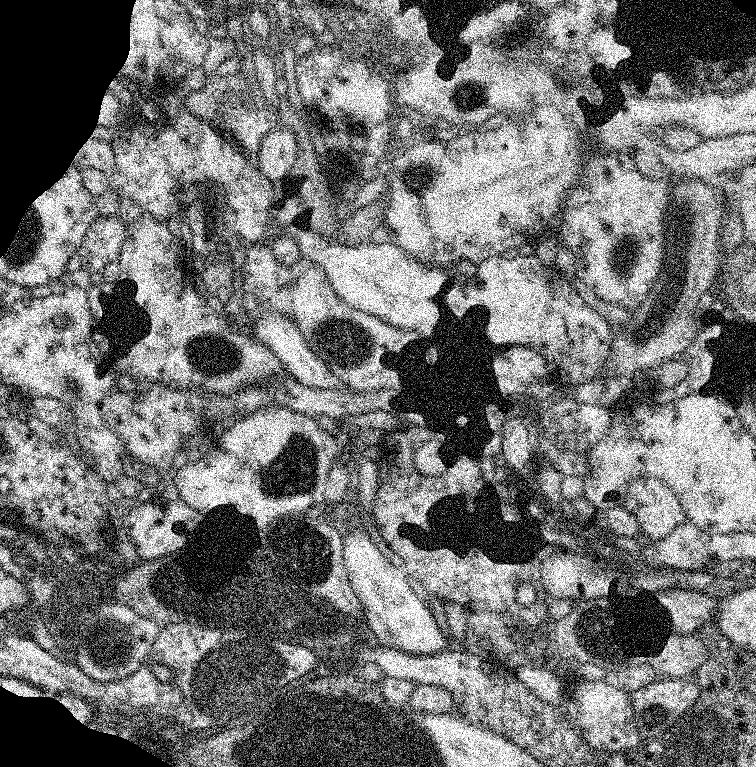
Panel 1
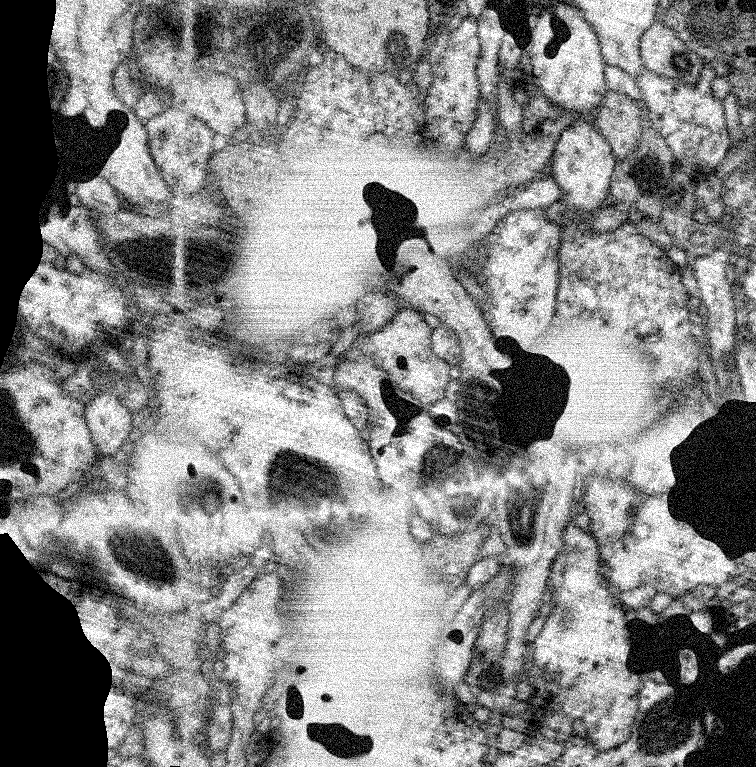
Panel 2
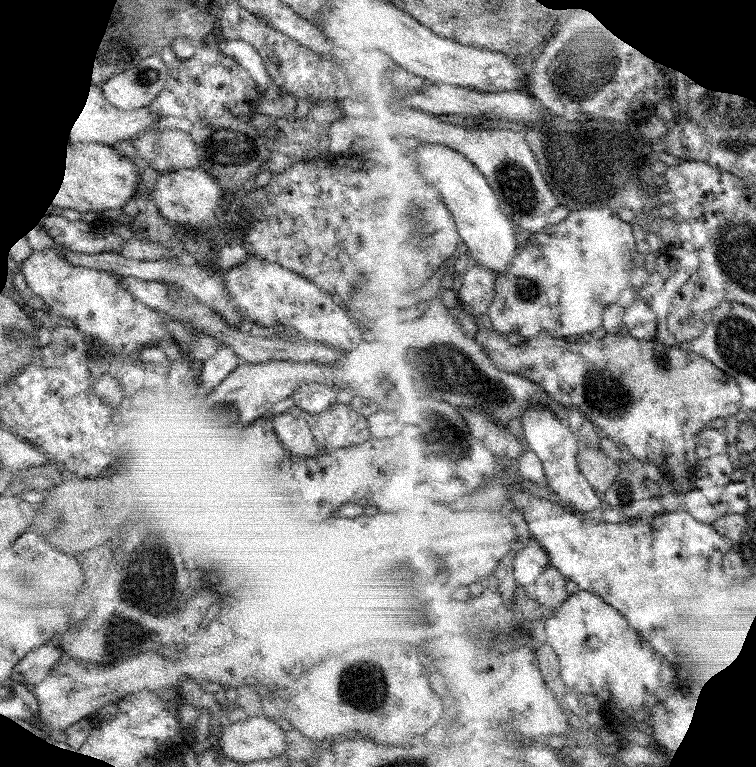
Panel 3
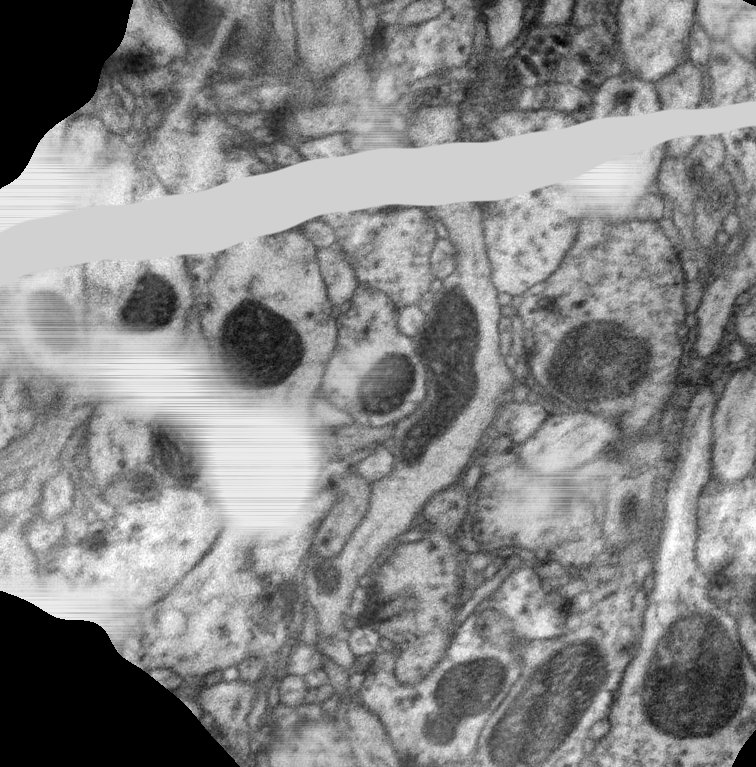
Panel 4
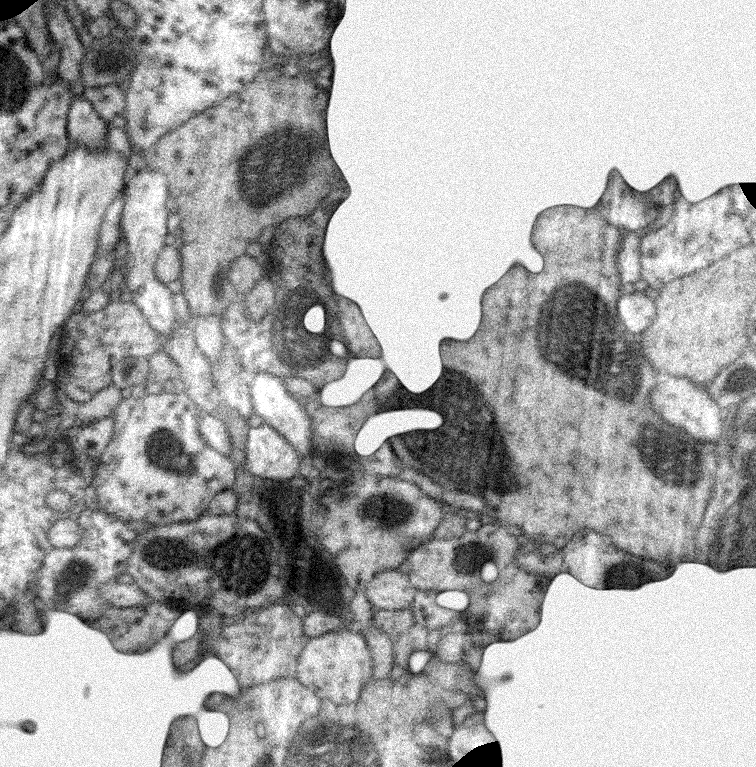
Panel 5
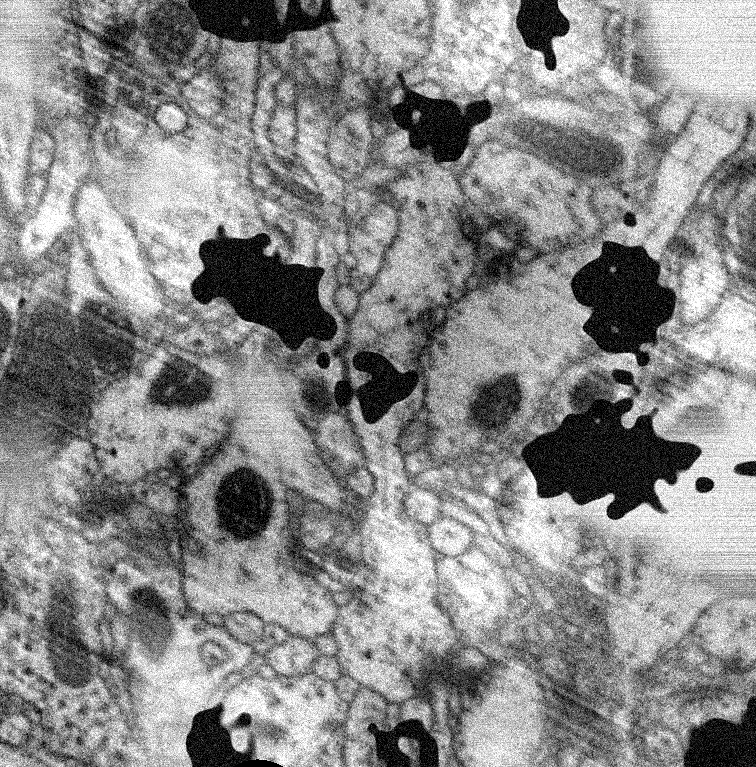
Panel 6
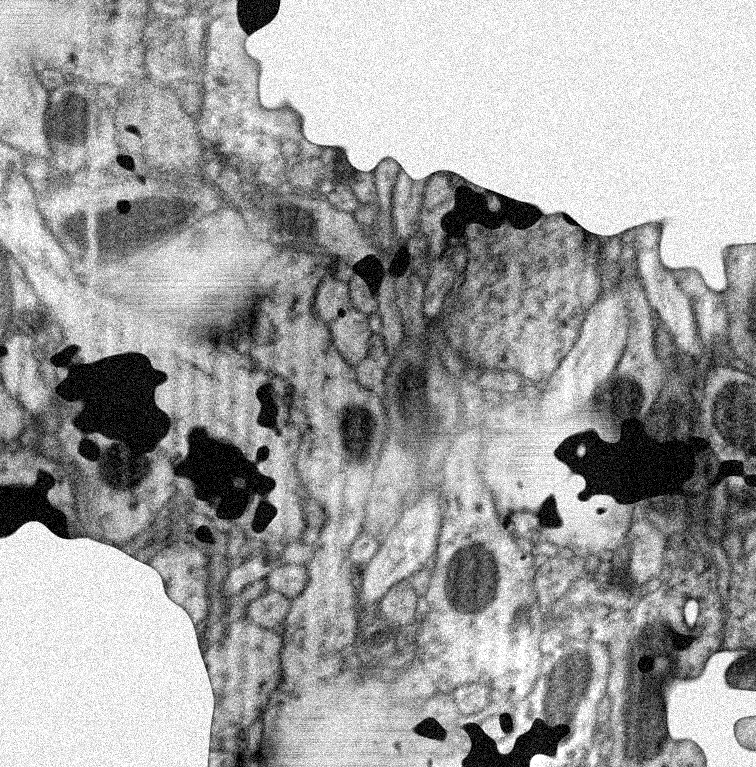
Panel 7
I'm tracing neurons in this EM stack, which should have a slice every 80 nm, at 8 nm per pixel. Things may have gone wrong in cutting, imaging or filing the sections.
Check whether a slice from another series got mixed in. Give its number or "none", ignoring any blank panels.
5

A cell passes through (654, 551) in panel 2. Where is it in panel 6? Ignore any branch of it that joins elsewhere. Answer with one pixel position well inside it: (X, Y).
(164, 416)

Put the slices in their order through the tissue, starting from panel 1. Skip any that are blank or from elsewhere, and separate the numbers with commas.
1, 6, 7, 3, 2, 4

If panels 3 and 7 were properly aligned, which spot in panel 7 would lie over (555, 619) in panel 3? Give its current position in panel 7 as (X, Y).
(243, 625)

